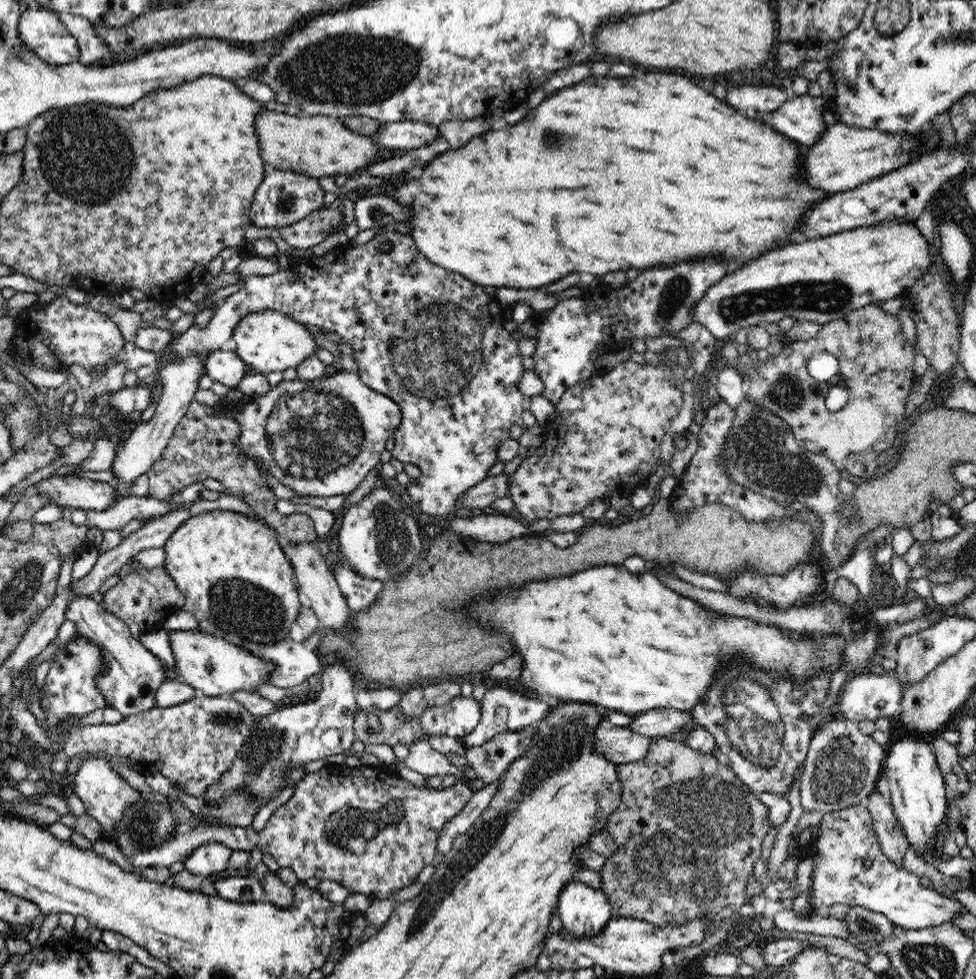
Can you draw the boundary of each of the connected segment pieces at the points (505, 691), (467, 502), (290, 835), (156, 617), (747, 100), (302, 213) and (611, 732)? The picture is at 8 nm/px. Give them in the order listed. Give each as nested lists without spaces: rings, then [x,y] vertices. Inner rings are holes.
[[[496,683],[488,687],[486,695],[481,700],[482,718],[474,727],[471,734],[463,738],[464,745],[468,748],[474,746],[484,746],[488,740],[492,740],[496,734],[508,731],[521,731],[530,725],[540,723],[553,708],[550,704],[542,704],[537,699],[528,698],[528,696],[510,688],[505,688],[503,684]]]
[[[501,474],[488,477],[477,485],[471,486],[459,500],[459,506],[472,512],[478,512],[500,497],[506,497],[510,476]]]
[[[327,764],[318,771],[304,775],[304,778],[297,782],[292,797],[272,814],[259,832],[252,826],[212,827],[202,824],[186,834],[180,832],[178,836],[160,846],[151,846],[148,850],[138,852],[130,859],[134,871],[140,872],[143,868],[169,868],[176,862],[183,862],[194,849],[210,841],[248,853],[258,848],[263,854],[273,856],[280,867],[292,869],[300,882],[308,878],[318,878],[320,881],[326,878],[339,882],[354,893],[384,900],[394,891],[414,884],[420,871],[433,864],[440,830],[467,806],[473,794],[470,787],[458,782],[442,790],[430,785],[418,787],[382,765],[351,768],[345,764]]]
[[[165,565],[150,569],[142,567],[141,570],[130,572],[107,590],[99,601],[108,612],[124,621],[132,631],[132,636],[136,638],[150,631],[159,631],[163,628],[167,616],[175,611],[174,607],[186,608],[189,604],[167,573]]]
[[[743,85],[730,87],[725,102],[740,111],[744,116],[754,117],[755,114],[769,113],[788,100],[788,95],[781,88]]]
[[[273,169],[263,178],[253,198],[249,218],[251,224],[259,228],[284,228],[300,222],[306,215],[312,214],[316,209],[325,208],[330,197],[318,185],[318,179],[307,174],[296,174],[293,170]]]
[[[600,725],[595,728],[594,735],[594,751],[623,765],[642,761],[653,739],[616,725]]]

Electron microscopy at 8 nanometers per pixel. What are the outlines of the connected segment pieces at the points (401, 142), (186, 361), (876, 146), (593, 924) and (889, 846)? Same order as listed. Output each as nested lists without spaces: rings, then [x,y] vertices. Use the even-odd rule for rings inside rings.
[[[410,120],[382,124],[377,130],[377,137],[372,137],[380,148],[393,150],[420,148],[440,138],[437,125]]]
[[[200,352],[192,354],[186,358],[179,359],[162,367],[158,370],[163,391],[157,408],[152,414],[150,420],[138,424],[129,437],[115,448],[114,462],[112,463],[112,474],[116,478],[115,494],[118,498],[126,498],[130,495],[130,484],[147,474],[152,469],[152,464],[163,454],[164,448],[170,442],[176,425],[180,422],[182,416],[188,410],[189,404],[193,401],[194,393],[200,389],[198,387],[198,378],[207,374],[205,369],[205,358],[209,352]]]
[[[838,122],[828,125],[823,135],[810,146],[801,148],[803,178],[810,188],[824,193],[838,193],[856,188],[867,180],[875,179],[908,165],[920,156],[943,148],[940,135],[931,125],[917,134],[892,134],[875,128],[858,128]],[[924,133],[924,140],[921,134]]]
[[[567,882],[559,894],[557,914],[563,928],[576,937],[589,937],[599,933],[612,917],[607,895],[584,882]]]
[[[876,788],[867,796],[865,806],[872,816],[873,827],[880,841],[882,852],[892,862],[902,865],[909,844],[892,810],[893,804],[890,804],[886,796]]]

